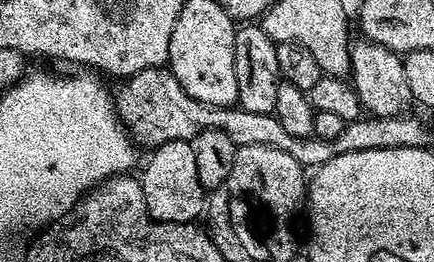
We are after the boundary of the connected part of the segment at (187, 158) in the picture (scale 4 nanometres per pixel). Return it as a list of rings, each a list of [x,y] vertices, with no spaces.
[[[172,140],[162,146],[153,147],[146,167],[140,173],[140,183],[144,192],[144,204],[151,219],[155,222],[194,222],[197,214],[204,210],[204,191],[200,184],[200,176],[196,176],[196,152],[189,141]]]

